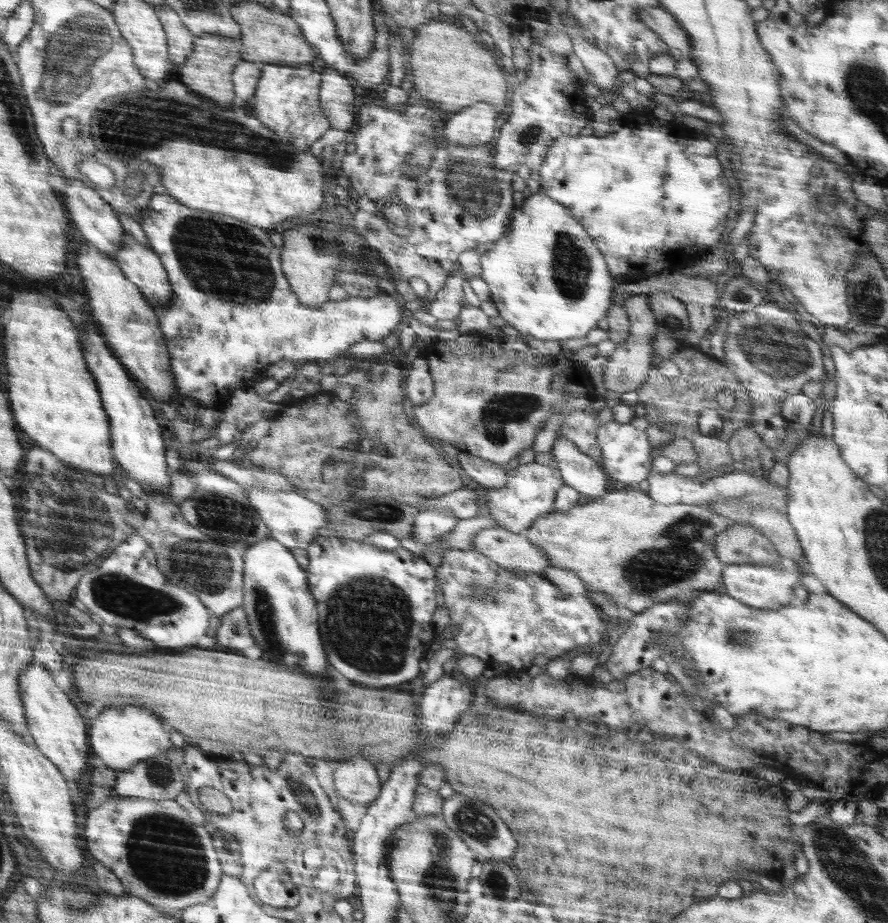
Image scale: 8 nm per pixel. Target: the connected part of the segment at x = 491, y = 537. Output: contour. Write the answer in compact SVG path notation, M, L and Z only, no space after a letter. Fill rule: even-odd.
M498 526L477 532L472 545L473 550L506 570L541 573L549 566L547 554L532 545L523 533L508 532Z

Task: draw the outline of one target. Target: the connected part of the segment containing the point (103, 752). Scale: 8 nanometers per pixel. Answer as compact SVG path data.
M138 706L104 710L90 726L90 740L94 754L114 770L128 770L134 764L146 761L155 754L164 753L164 750L172 746L162 726L162 720L150 710Z

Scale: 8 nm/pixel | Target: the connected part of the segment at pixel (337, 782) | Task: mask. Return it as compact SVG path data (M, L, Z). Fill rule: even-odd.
M364 758L342 760L333 770L333 781L336 792L348 802L367 806L378 798L382 787L374 762Z

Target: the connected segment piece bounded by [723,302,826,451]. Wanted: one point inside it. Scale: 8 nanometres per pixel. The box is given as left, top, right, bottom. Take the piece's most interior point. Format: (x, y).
(766, 349)

